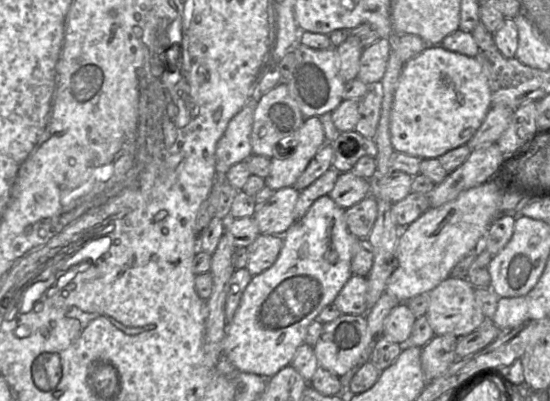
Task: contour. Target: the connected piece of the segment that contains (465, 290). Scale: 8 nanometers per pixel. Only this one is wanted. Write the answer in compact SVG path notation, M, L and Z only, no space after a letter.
M448 277L431 290L426 317L435 335L452 334L457 338L470 334L485 322L474 295L474 286L467 278Z

